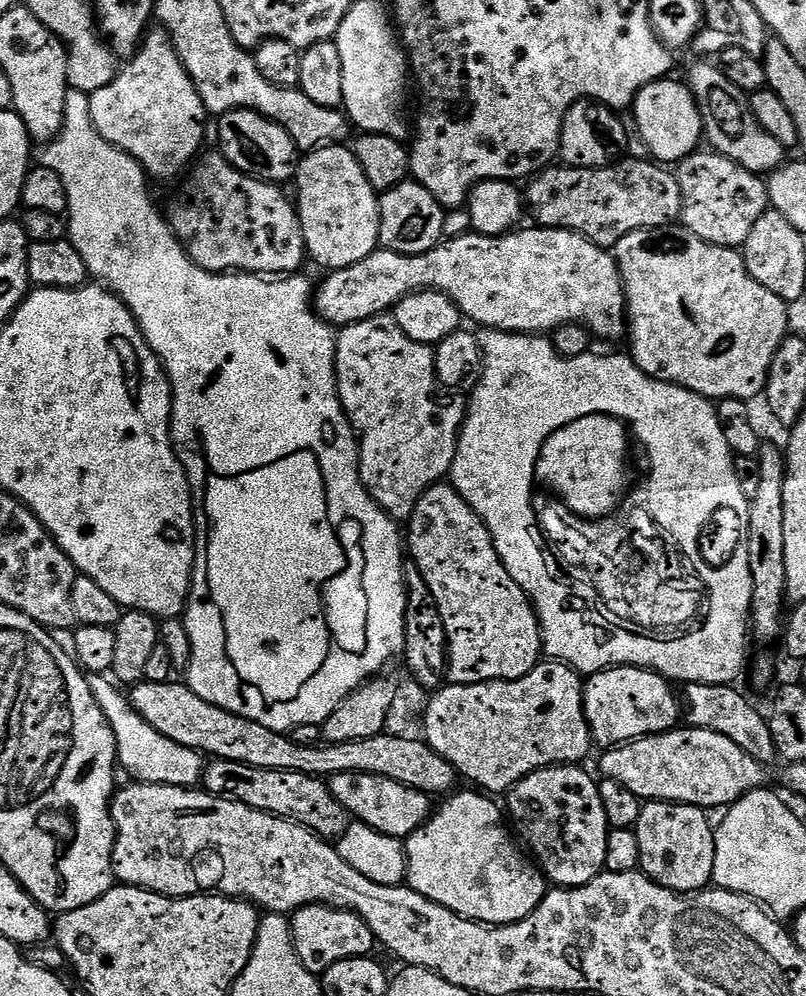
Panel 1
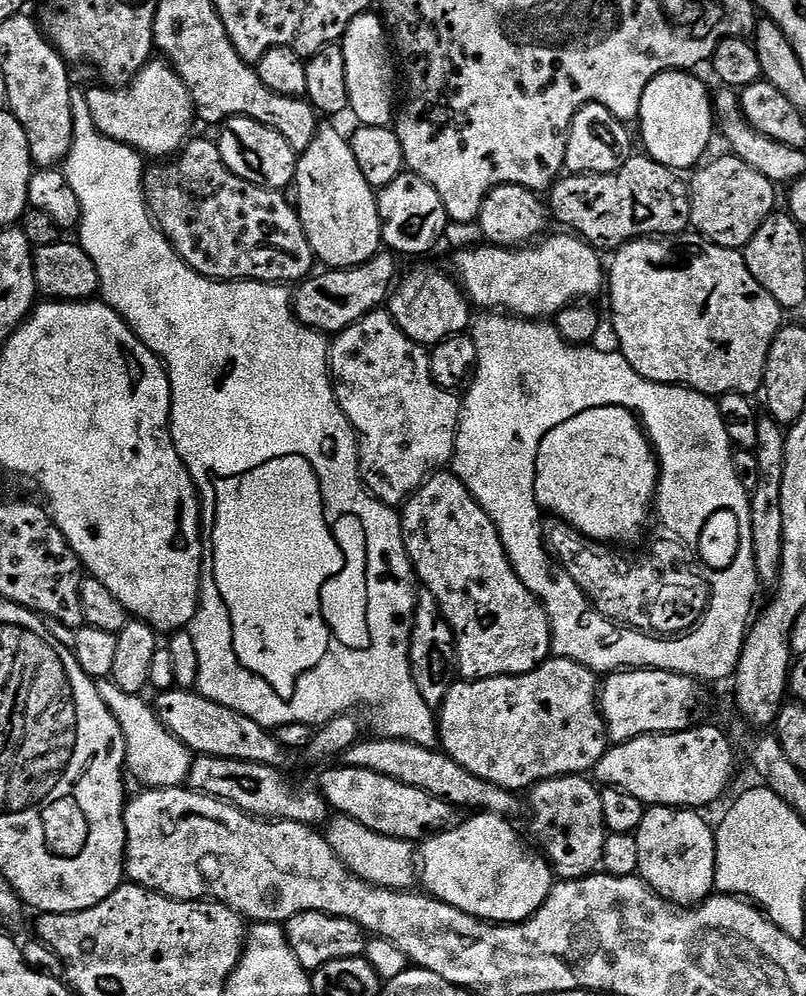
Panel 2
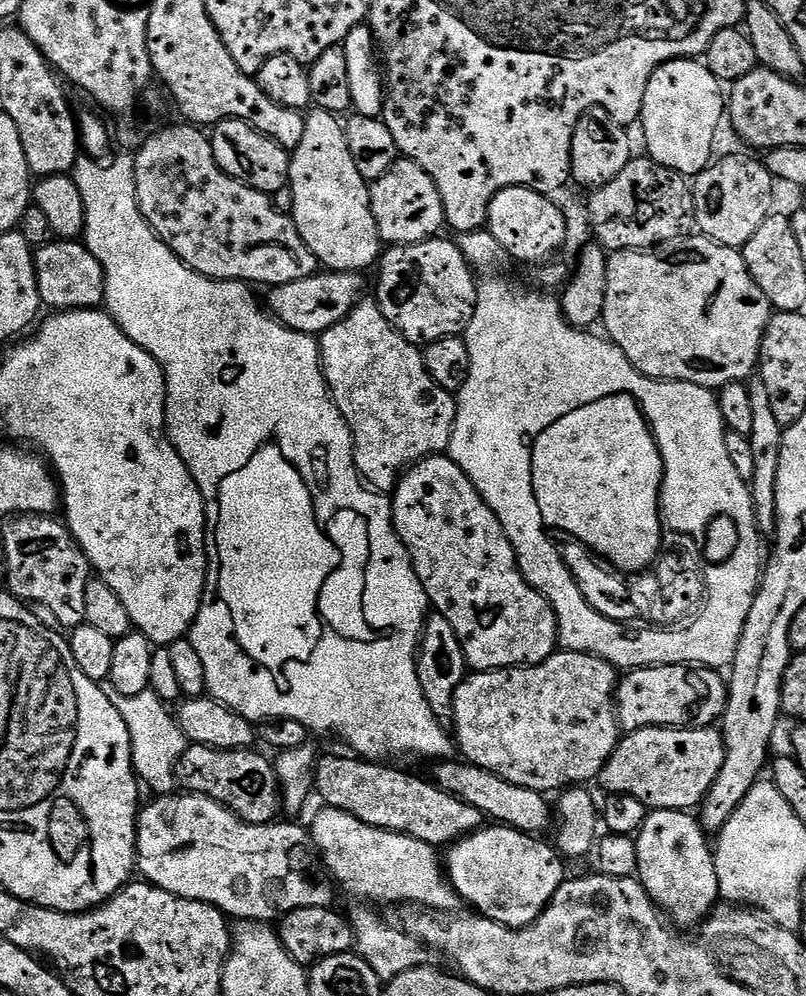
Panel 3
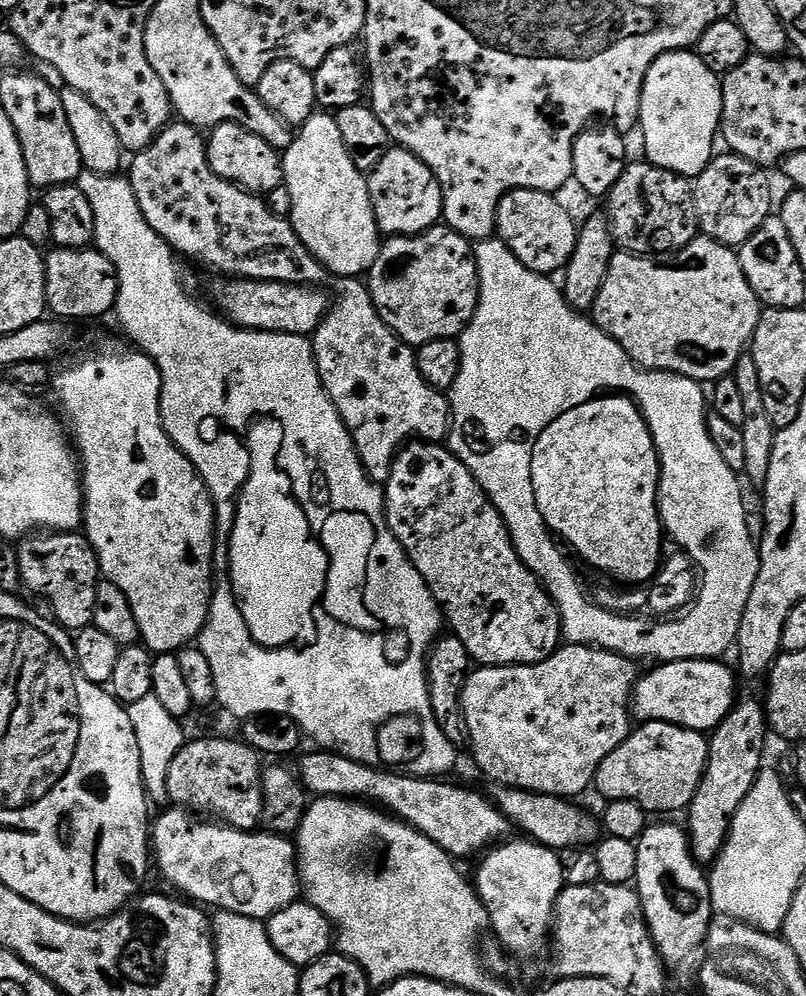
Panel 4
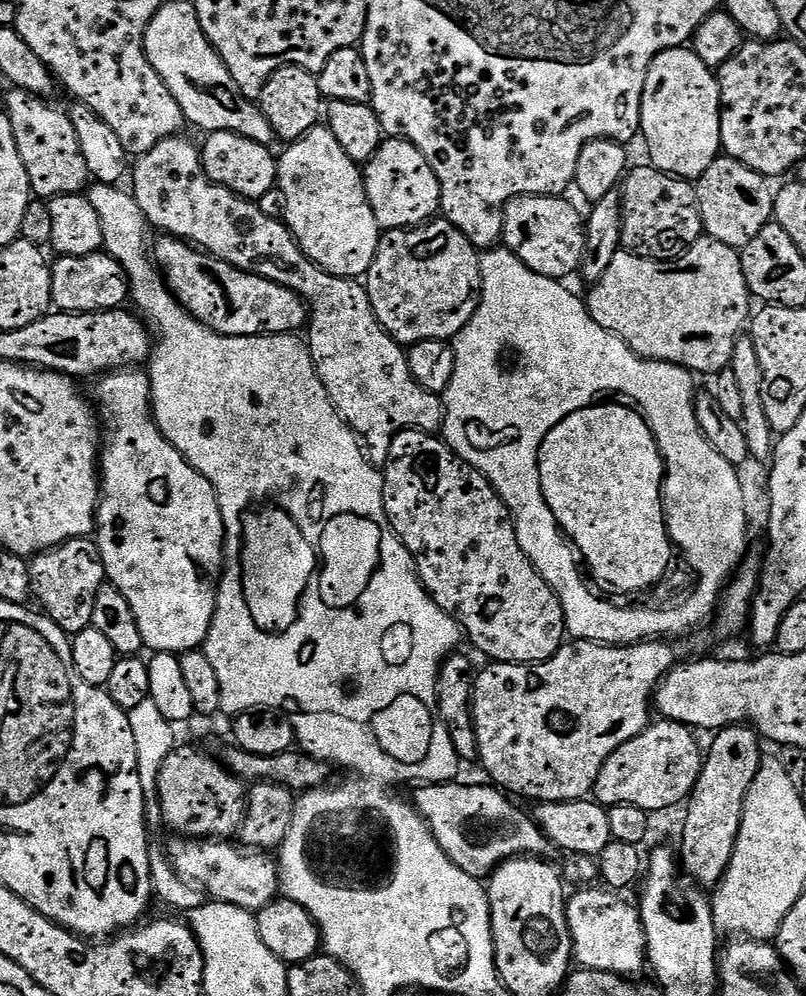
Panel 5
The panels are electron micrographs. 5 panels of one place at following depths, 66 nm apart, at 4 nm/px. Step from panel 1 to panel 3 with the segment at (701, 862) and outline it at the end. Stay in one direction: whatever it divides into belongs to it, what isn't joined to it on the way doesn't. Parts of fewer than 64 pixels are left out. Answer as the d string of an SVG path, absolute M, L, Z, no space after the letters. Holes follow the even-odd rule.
M657 808L649 811L642 830L636 833L634 839L638 846L638 870L636 876L641 886L646 890L648 897L656 903L661 913L677 929L692 930L703 924L717 907L721 894L718 886L718 870L716 869L714 848L710 843L709 833L705 832L699 819L688 810L675 812L674 810Z

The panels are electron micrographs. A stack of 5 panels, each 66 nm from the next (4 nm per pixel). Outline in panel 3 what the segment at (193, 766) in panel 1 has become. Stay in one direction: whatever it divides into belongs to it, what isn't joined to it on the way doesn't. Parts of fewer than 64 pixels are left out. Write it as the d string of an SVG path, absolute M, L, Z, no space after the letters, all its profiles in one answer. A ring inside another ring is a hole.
M107 682L101 688L115 709L122 714L123 721L130 730L132 766L139 781L155 795L169 795L176 786L176 765L190 746L190 742L181 733L179 723L174 720L164 722L164 702L152 689L143 691L142 694L126 696Z

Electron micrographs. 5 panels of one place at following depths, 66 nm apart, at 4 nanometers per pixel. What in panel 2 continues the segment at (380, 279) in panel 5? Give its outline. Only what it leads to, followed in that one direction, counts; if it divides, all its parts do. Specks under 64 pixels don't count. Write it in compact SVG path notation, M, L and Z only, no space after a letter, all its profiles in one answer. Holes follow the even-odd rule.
M420 268L417 272L410 273L405 280L403 277L386 301L386 310L392 315L396 325L414 342L425 346L467 333L470 328L470 301L459 283L445 272L439 272L436 268Z

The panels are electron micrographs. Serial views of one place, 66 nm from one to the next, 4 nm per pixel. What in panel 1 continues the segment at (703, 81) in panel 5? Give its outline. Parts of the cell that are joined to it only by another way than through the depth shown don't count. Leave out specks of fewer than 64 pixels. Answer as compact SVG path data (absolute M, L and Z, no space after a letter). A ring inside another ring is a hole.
M673 78L656 80L639 92L634 101L636 128L648 147L647 155L653 161L663 164L678 164L701 147L704 136L702 114L687 83L680 84Z

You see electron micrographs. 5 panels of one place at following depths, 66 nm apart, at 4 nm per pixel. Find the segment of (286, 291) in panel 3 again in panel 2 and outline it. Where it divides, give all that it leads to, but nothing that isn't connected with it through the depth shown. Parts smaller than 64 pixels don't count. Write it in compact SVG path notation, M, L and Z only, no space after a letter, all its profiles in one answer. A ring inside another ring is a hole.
M377 254L371 256L365 264L359 264L353 268L324 270L321 276L313 274L299 281L297 288L300 289L295 289L292 298L292 311L296 313L297 320L302 321L304 325L314 329L315 332L335 334L361 320L367 312L377 311L387 301L394 285L397 283L398 275L396 276L395 259L397 260L397 257L392 254Z

